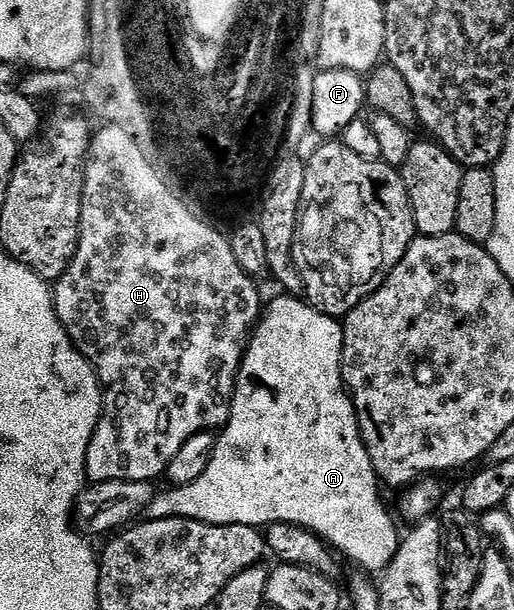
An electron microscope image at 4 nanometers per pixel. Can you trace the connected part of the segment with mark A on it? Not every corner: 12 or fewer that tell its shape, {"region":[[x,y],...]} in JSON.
{"region":[[264,307],[207,472],[150,522],[286,522],[365,572],[399,533],[343,326]]}

